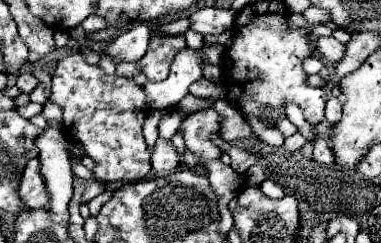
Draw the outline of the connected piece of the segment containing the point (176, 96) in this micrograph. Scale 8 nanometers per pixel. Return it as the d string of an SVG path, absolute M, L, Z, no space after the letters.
M211 45L211 47L201 47L199 51L193 51L193 49L179 51L173 59L169 77L161 83L147 83L143 87L143 91L149 99L149 107L159 109L159 111L175 107L175 103L179 103L179 99L183 99L187 95L189 85L195 83L203 75L201 65L205 61L221 65L223 47Z

